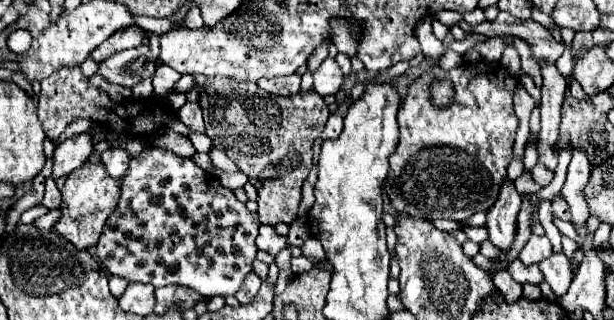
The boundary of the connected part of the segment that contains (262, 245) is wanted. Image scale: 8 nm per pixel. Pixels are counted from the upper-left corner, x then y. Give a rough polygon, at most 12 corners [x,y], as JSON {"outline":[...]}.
{"outline":[[260,225],[258,249],[276,255],[288,245],[272,225]]}

